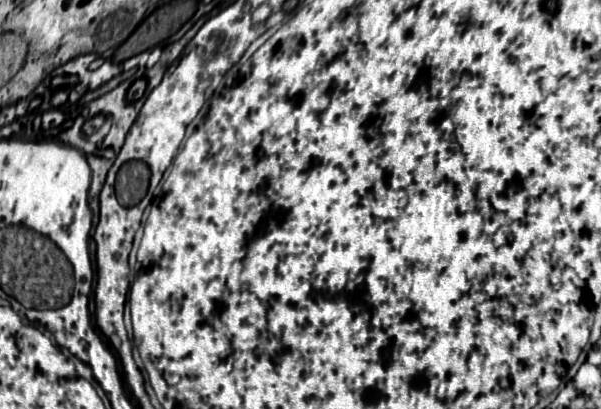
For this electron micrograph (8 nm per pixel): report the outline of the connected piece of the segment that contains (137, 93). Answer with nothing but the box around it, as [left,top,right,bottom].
[127,78,147,102]

